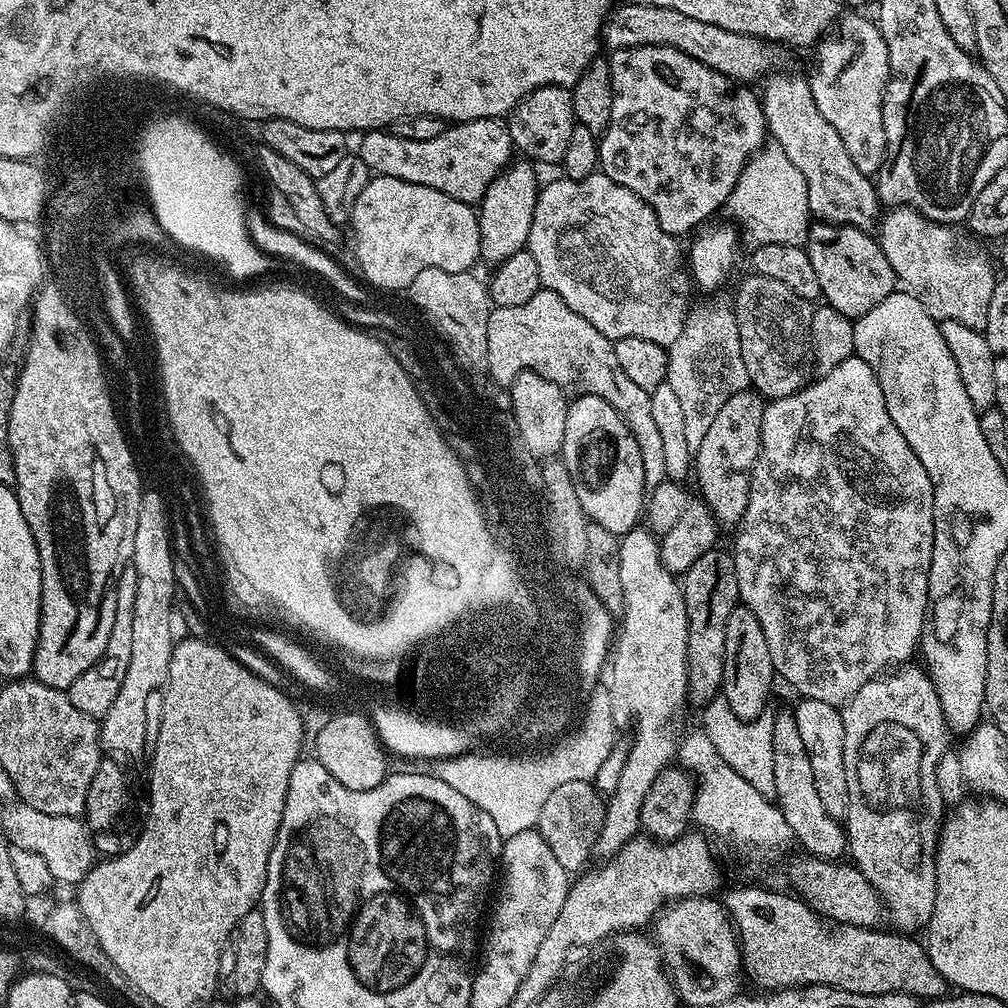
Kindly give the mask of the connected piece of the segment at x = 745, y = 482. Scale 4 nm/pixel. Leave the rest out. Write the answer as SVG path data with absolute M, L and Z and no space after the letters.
M748 387L723 403L722 410L715 415L706 438L694 450L694 480L700 487L699 499L714 514L717 525L735 529L746 514L752 467L760 453L760 435L764 417L765 397Z

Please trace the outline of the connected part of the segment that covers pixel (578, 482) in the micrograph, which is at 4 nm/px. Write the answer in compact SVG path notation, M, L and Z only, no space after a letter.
M576 396L569 403L566 434L559 455L574 484L574 494L578 494L578 502L582 504L583 515L587 516L589 521L606 526L606 530L617 534L629 532L641 523L642 513L646 508L642 454L638 450L638 442L634 442L634 434L630 434L626 422L614 410L614 406L610 406L610 402L597 396Z

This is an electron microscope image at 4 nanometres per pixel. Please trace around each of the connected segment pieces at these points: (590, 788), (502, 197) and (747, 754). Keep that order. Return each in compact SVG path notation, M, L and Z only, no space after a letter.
M590 780L565 782L564 785L558 786L558 790L550 793L550 798L546 798L546 806L542 806L538 831L550 846L550 850L554 850L554 858L558 858L565 872L572 874L583 869L584 859L588 855L590 857L593 855L596 839L602 830L605 807L605 797L600 795L595 783Z
M520 158L509 163L498 178L486 190L486 194L478 205L478 219L480 222L480 260L495 266L506 262L510 254L525 251L530 234L530 226L534 218L536 205L537 169L527 159Z
M723 696L712 699L701 712L703 712L701 727L724 762L760 793L767 796L773 795L773 776L770 772L766 772L765 767L763 770L760 764L770 766L773 762L774 714L766 710L756 720L742 720L730 710L730 704Z

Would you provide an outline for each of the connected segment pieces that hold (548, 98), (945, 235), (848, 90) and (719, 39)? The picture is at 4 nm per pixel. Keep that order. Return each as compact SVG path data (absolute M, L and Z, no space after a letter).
M551 84L534 90L517 108L512 109L506 123L512 147L521 157L537 165L559 165L566 154L566 148L570 146L571 134L578 123L571 88L559 88L556 84Z
M892 206L879 217L878 243L903 291L918 298L937 322L962 322L970 330L983 332L990 318L990 298L994 298L998 272L980 249L981 241L960 230L934 222L913 208Z
M864 14L841 15L835 27L815 45L816 65L812 68L810 83L814 102L818 110L822 110L822 118L838 130L838 138L842 138L842 146L846 146L846 154L850 154L854 166L872 178L884 165L886 154L886 126L882 110L890 58L879 27L860 15Z
M630 2L613 7L604 21L602 44L609 53L620 48L638 46L666 46L718 70L723 76L729 76L737 82L763 81L766 74L780 60L779 43L763 40L761 36L738 34L734 30L722 30L722 26L710 26L710 22L698 22L698 18L689 18L678 14L678 10L669 10L666 6L634 6Z

